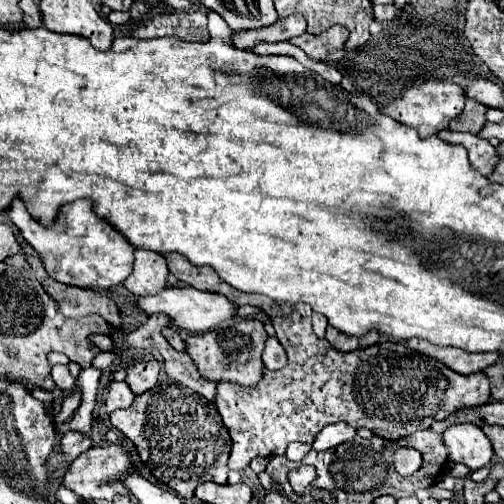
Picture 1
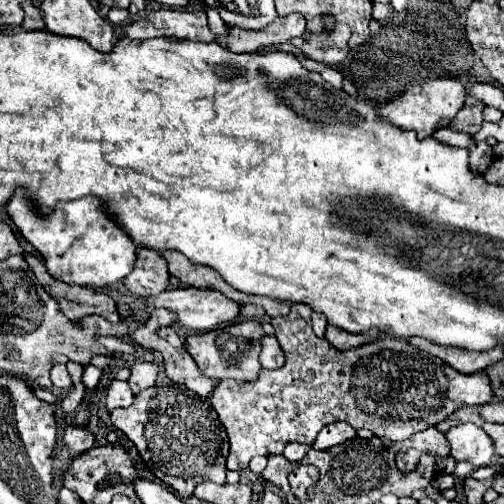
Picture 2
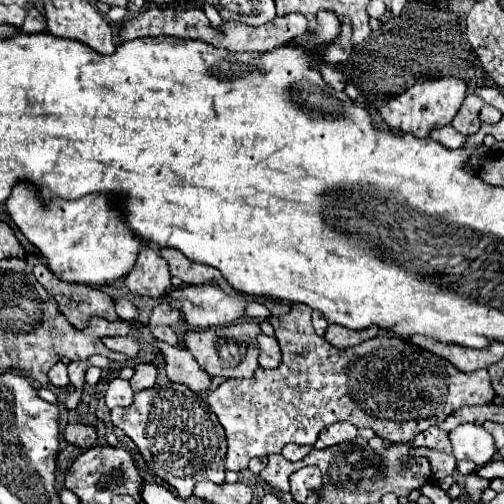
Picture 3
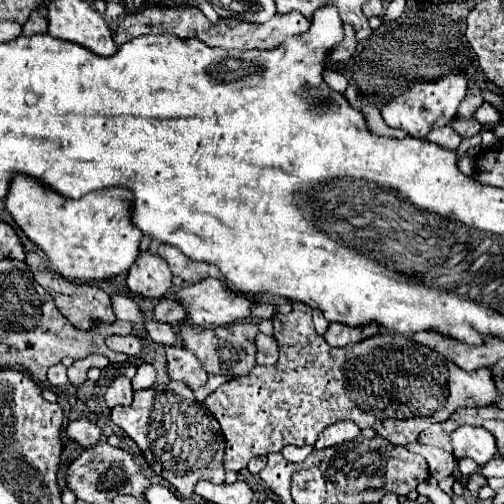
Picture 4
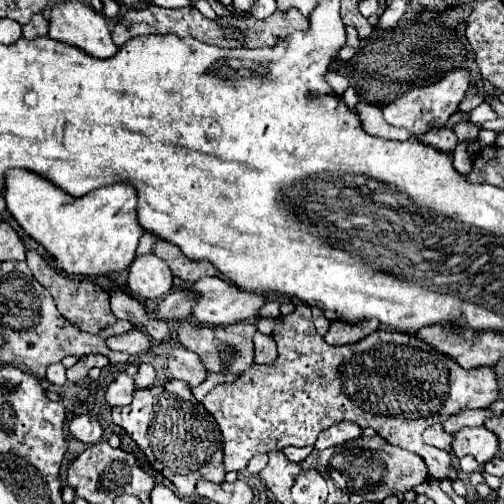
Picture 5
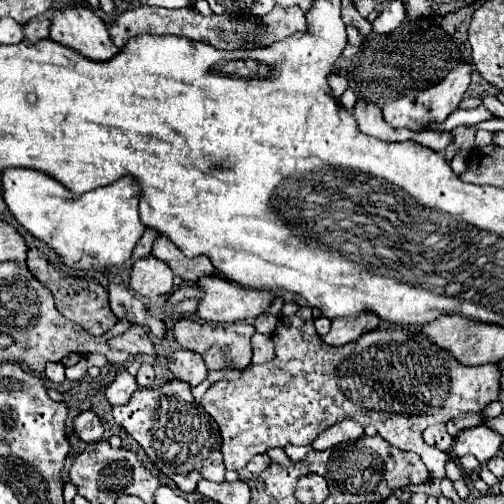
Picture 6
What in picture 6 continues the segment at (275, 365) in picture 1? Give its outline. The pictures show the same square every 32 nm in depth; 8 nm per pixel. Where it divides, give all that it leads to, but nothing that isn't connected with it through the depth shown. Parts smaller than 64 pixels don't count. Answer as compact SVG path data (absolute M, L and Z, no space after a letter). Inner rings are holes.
M254 334L252 336L252 364L262 364L274 358L274 342L270 336L264 334Z

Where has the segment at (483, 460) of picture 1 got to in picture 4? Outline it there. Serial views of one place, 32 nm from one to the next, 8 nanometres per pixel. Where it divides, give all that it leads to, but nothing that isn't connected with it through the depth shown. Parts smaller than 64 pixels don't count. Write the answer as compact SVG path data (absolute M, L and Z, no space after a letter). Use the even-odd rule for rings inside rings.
M460 426L452 432L452 448L454 456L460 458L474 458L480 466L484 466L488 460L494 458L496 440L486 428L474 428L474 426Z

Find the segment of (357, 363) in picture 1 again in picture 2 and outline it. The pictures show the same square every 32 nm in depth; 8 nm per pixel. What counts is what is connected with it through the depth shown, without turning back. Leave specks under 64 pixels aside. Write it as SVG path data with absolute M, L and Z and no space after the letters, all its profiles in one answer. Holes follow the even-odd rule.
M292 304L292 310L286 316L270 318L270 324L274 326L276 338L286 356L282 368L260 370L260 376L252 382L222 380L212 392L210 404L216 410L230 440L230 452L226 458L228 470L240 472L248 468L248 462L254 456L282 454L288 442L314 444L318 432L324 426L334 424L338 420L352 424L356 430L368 428L376 436L396 442L396 440L406 440L412 434L446 420L454 410L462 406L488 404L494 398L486 370L480 370L476 374L456 372L440 358L434 358L428 352L420 352L418 348L412 348L408 340L378 338L360 348L336 350L326 338L318 338L312 332L310 314L312 308L308 308L306 304Z

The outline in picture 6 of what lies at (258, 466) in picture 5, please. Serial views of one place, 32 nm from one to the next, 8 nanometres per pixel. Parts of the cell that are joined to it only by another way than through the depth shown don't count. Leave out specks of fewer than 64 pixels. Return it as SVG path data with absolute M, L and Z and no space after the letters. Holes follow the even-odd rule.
M266 453L257 454L247 464L246 468L252 474L260 474L264 470L264 468L266 468L266 466L269 465L269 463L270 463L270 458Z

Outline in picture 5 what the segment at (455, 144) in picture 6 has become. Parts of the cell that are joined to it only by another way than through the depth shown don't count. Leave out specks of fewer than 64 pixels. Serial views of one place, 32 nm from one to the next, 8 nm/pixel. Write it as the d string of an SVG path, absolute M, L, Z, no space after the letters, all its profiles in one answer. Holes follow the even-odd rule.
M462 122L462 124L458 124L458 126L454 128L454 134L456 134L458 142L474 142L476 136L478 136L478 130L480 130L478 126Z

